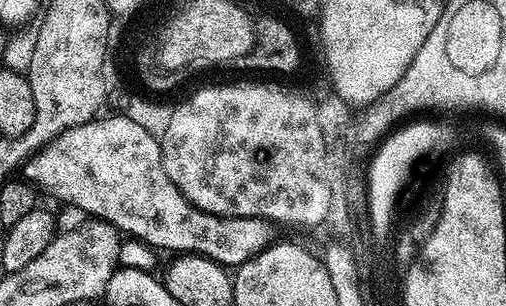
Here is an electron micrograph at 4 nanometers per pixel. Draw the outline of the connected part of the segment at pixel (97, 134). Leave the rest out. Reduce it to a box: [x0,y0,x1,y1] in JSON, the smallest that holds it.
[21,114,277,270]

